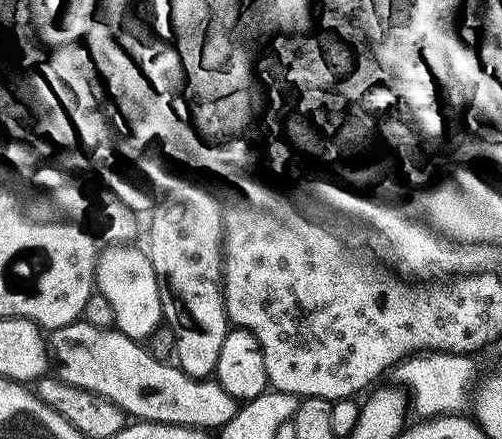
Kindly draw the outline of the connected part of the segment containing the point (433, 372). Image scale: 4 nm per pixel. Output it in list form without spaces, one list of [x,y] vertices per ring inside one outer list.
[[[416,354],[394,367],[394,381],[413,399],[414,413],[416,410],[420,419],[437,418],[441,414],[457,414],[466,411],[472,401],[473,387],[477,382],[475,360],[465,354]]]

